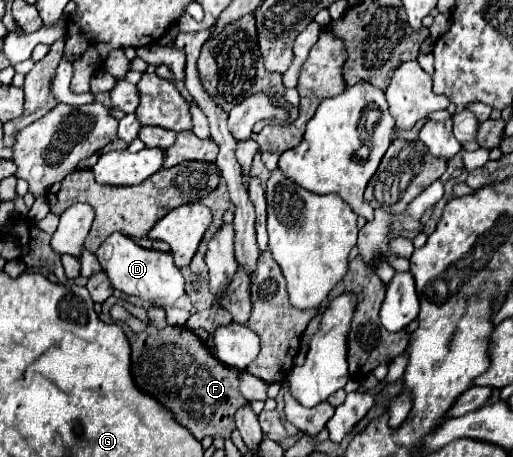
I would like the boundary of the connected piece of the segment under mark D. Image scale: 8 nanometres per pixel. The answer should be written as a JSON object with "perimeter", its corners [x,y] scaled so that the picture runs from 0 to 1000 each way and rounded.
{"perimeter":[[[226,508],[218,512],[191,547],[187,560],[195,565],[199,591],[211,600],[218,630],[230,630],[246,643],[269,648],[300,670],[335,670],[355,643],[359,643],[359,604],[355,591],[339,578],[339,551],[312,551],[312,547],[288,547],[261,530],[261,521]]]}

